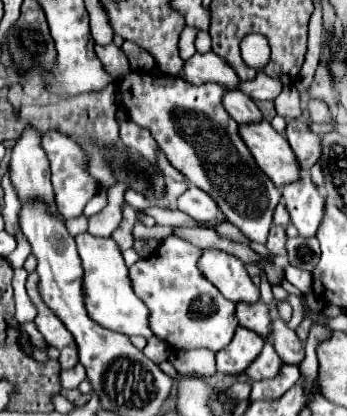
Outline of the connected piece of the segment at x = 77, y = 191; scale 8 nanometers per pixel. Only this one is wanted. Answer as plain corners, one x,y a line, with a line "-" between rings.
61,131
45,133
43,135
43,149
47,149
47,157
51,161
51,185
53,185
59,215
63,215
63,219
79,217
83,213
85,205
89,203
89,199
99,189
99,183
87,171
87,165
89,165
87,153
69,135
65,135

